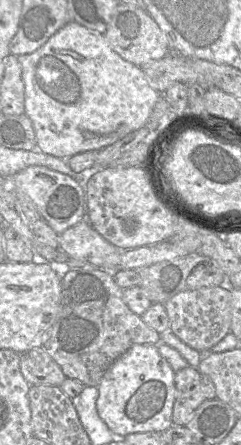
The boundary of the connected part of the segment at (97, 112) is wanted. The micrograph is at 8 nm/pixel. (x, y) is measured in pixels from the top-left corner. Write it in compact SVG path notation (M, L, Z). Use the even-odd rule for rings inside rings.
M70 21L59 29L50 39L35 52L19 55L18 60L22 67L22 78L25 86L25 114L31 119L37 139L37 149L62 159L86 152L99 151L115 143L127 134L140 129L149 119L153 108L160 97L160 93L151 87L143 70L138 66L124 60L110 46L105 35L91 31L78 22Z

